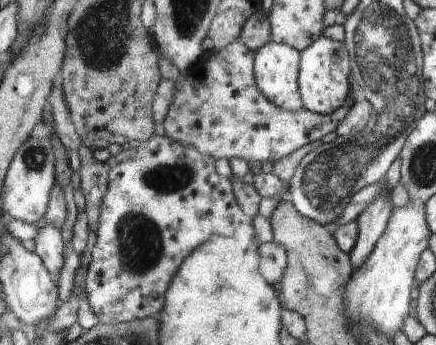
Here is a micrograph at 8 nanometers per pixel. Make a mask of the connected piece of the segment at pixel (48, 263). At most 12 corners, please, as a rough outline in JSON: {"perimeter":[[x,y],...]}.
{"perimeter":[[39,226],[34,252],[57,280],[65,259],[60,229]]}

